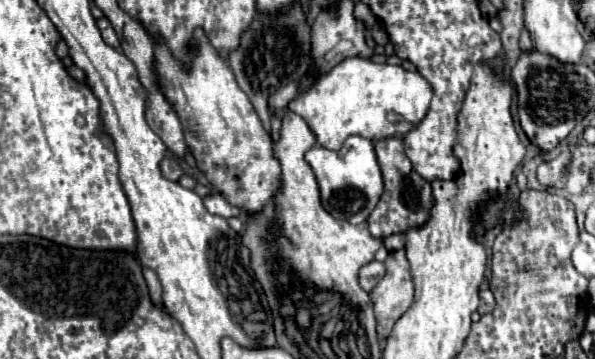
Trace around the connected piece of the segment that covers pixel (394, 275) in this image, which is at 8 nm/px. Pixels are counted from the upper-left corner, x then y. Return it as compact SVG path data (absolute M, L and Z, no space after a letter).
M404 250L390 252L384 264L388 278L384 278L384 282L380 282L380 286L376 286L376 290L370 294L378 320L378 338L390 336L394 322L408 310L414 296L414 284Z

